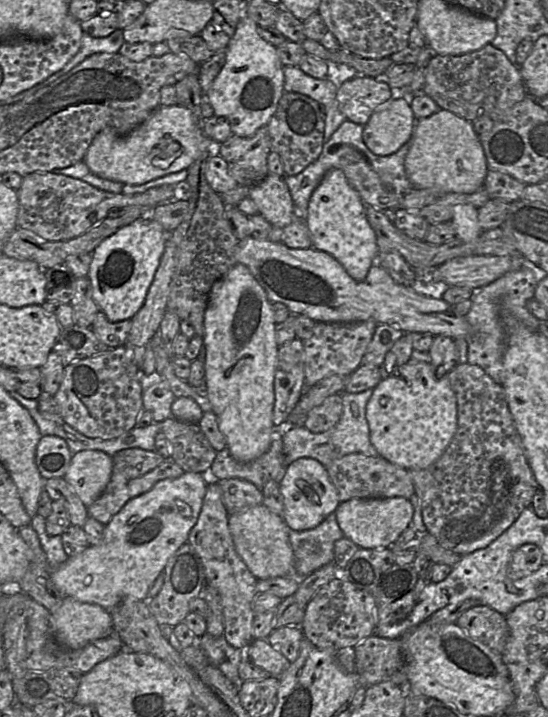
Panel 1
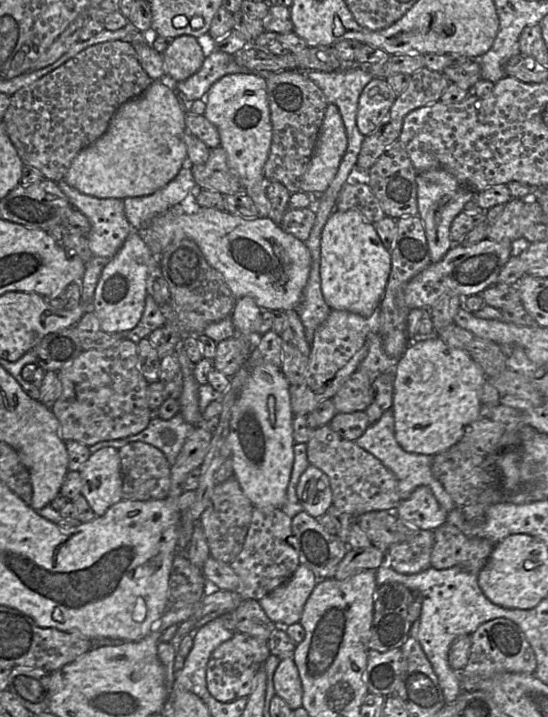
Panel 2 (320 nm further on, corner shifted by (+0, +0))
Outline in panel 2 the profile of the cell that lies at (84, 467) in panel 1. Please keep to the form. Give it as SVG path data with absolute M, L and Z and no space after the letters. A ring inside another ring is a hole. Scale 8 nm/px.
M103 447L92 453L79 471L82 479L81 495L96 516L102 516L112 505L122 500L120 457L116 448Z

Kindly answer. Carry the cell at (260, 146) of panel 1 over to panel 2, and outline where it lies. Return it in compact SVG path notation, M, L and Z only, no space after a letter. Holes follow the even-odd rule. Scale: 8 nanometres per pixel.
M221 147L210 149L207 161L199 165L190 165L197 189L209 189L222 195L244 193L244 187L230 169L227 153Z

